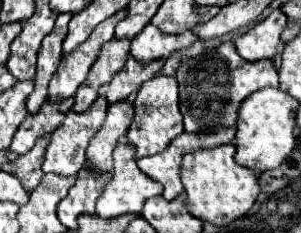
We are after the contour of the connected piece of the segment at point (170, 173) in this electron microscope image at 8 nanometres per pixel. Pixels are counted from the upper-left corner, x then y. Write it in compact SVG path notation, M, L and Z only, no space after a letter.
M225 130L225 134L179 134L163 152L145 156L137 160L137 166L143 174L163 186L165 200L173 200L183 192L181 184L181 162L185 154L205 148L217 148L233 140L235 130Z

